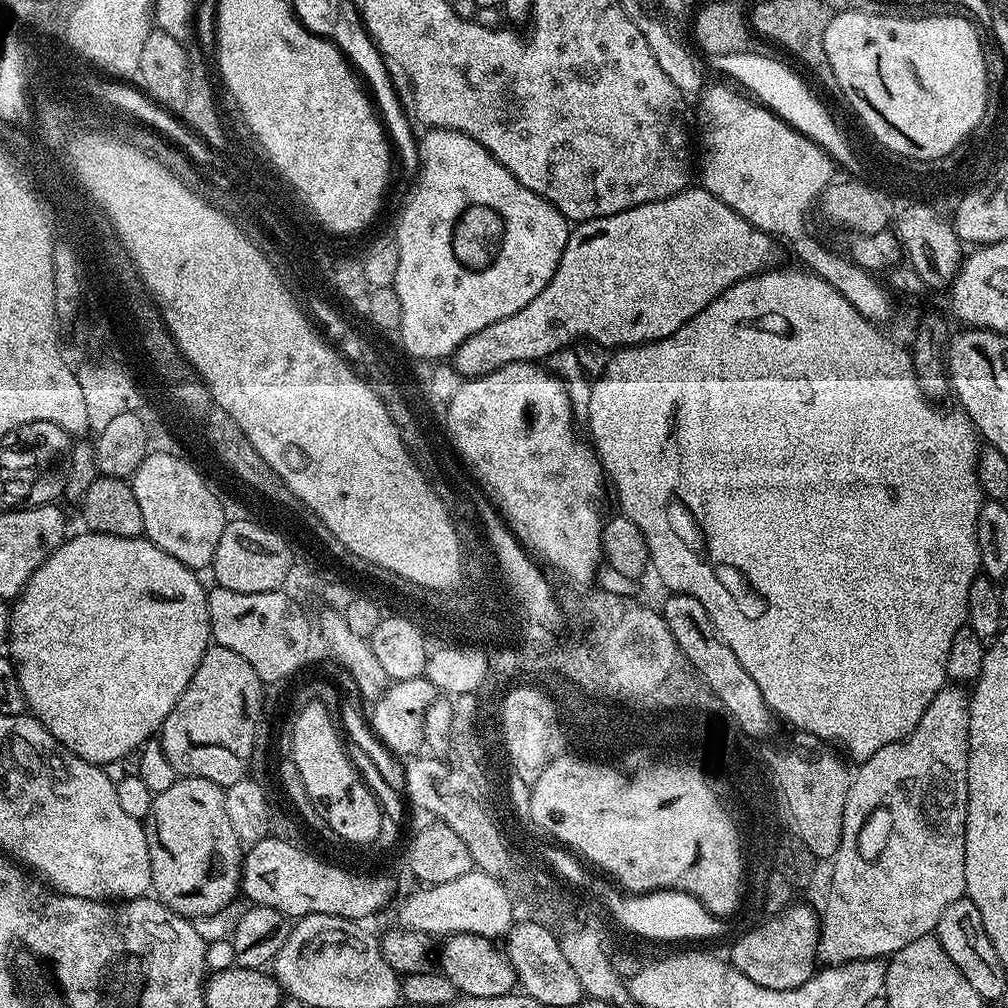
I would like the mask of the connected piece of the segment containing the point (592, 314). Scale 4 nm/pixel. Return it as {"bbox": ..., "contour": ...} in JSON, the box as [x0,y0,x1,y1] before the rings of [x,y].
{"bbox":[450,186,777,378],"contour":[[[689,186],[684,191],[661,200],[646,202],[642,206],[634,206],[630,210],[622,210],[618,214],[577,223],[568,233],[566,250],[562,250],[558,270],[554,270],[554,278],[550,278],[550,282],[544,287],[542,294],[538,294],[538,298],[534,298],[534,302],[522,306],[522,310],[518,310],[518,314],[510,314],[510,318],[502,318],[498,322],[486,326],[486,330],[478,330],[478,334],[470,334],[470,338],[466,338],[456,347],[450,357],[450,364],[455,368],[459,377],[471,378],[485,376],[514,362],[544,362],[555,351],[575,345],[577,341],[584,339],[592,339],[609,350],[620,350],[625,346],[649,344],[655,340],[672,336],[682,325],[690,322],[690,318],[694,318],[694,314],[706,310],[706,306],[710,306],[710,302],[714,302],[714,298],[718,298],[718,294],[722,294],[730,286],[734,286],[750,276],[765,271],[769,266],[775,265],[772,264],[776,260],[775,243],[777,241],[771,235],[753,228],[746,218],[740,217],[734,209],[720,201],[703,186],[697,186],[697,188]]]}

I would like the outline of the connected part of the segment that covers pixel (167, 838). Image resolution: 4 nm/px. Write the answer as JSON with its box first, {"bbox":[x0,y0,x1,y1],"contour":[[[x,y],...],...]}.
{"bbox":[143,776,242,916],"contour":[[[182,776],[168,790],[153,795],[152,809],[143,821],[150,850],[151,891],[155,899],[180,916],[212,916],[220,912],[242,888],[242,843],[230,826],[224,801],[225,789],[206,778]]]}

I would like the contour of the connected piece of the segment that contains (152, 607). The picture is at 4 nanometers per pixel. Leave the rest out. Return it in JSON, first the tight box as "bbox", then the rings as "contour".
{"bbox":[7,531,210,766],"contour":[[[81,531],[81,536],[69,535],[64,543],[53,550],[49,556],[34,570],[27,586],[21,590],[10,608],[8,618],[7,651],[16,666],[16,674],[20,689],[24,695],[27,711],[36,717],[36,721],[66,750],[70,750],[78,758],[91,764],[101,766],[115,765],[123,756],[137,751],[151,741],[166,722],[170,710],[182,698],[182,690],[190,686],[190,678],[194,678],[194,670],[198,670],[198,662],[202,662],[202,654],[210,646],[210,629],[208,627],[208,592],[193,569],[186,567],[178,558],[166,554],[157,544],[147,538],[131,536],[111,536],[101,532]]]}

